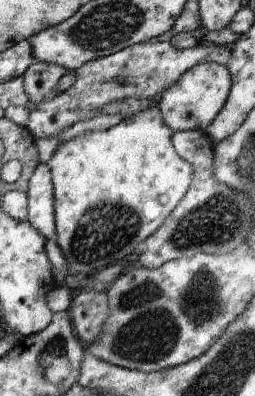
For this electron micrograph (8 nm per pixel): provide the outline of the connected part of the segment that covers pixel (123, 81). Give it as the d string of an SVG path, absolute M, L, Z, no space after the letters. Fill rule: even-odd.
M156 42L153 44L133 44L114 54L91 60L73 72L74 84L55 96L51 101L42 103L30 112L30 122L26 127L34 139L48 138L60 135L79 120L93 117L92 113L111 102L122 99L149 98L156 102L164 89L173 85L185 71L198 63L215 62L226 66L230 60L230 46L197 45L180 50L171 42Z

